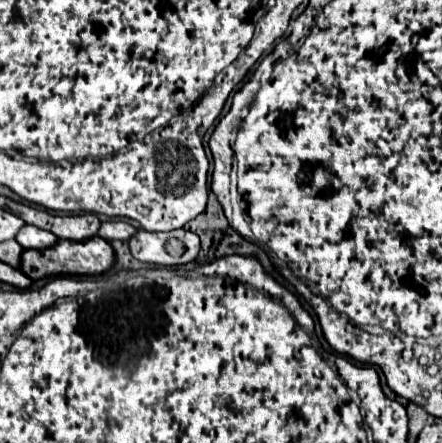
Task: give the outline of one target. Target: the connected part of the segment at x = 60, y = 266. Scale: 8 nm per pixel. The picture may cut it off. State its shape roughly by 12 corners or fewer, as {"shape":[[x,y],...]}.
{"shape":[[102,237],[22,253],[30,279],[100,275],[116,253]]}

